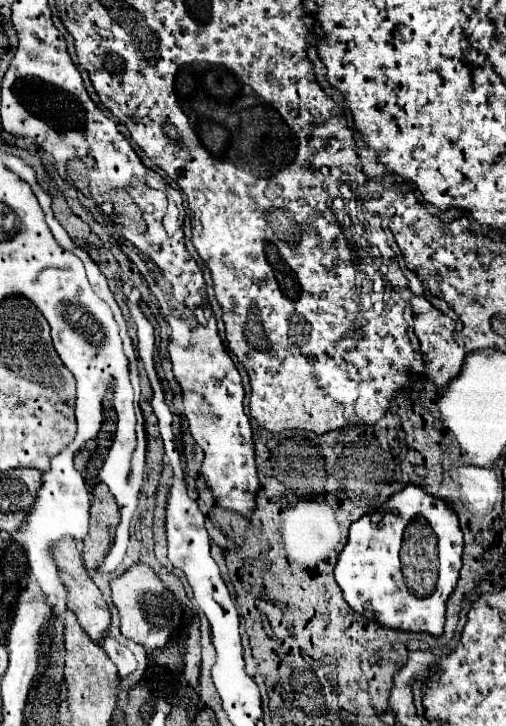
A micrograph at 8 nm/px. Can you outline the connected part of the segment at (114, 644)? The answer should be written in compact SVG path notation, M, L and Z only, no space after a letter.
M110 635L104 637L102 647L106 651L106 655L116 663L120 677L128 677L130 673L136 671L136 657L132 655L132 651L126 645L120 645L118 641L114 641Z

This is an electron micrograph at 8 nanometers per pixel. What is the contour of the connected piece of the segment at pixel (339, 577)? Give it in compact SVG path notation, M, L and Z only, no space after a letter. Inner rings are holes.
M406 485L402 491L388 497L388 501L378 511L370 511L350 525L348 543L338 557L334 575L344 593L344 599L354 611L376 619L384 627L442 635L444 613L446 613L444 603L454 591L454 585L458 581L458 573L462 567L462 549L464 549L464 535L454 507L448 501L426 493L426 489L420 485ZM414 517L422 517L430 523L430 527L438 537L438 549L440 549L436 589L426 597L418 597L408 589L398 559L400 535Z

